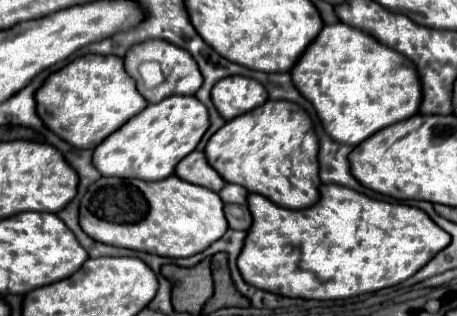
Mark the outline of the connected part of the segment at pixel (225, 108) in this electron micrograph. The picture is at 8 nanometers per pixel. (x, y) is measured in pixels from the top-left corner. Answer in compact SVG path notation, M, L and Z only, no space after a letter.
M227 76L213 86L211 98L219 114L231 120L267 102L267 90L253 78Z

